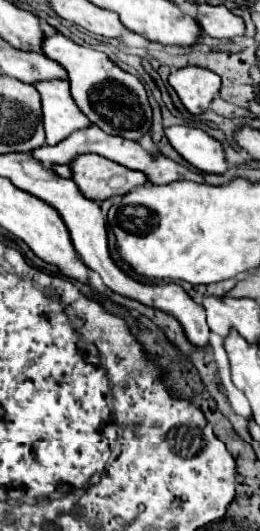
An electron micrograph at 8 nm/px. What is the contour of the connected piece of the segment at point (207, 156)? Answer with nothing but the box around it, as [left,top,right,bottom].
[165,126,229,174]

